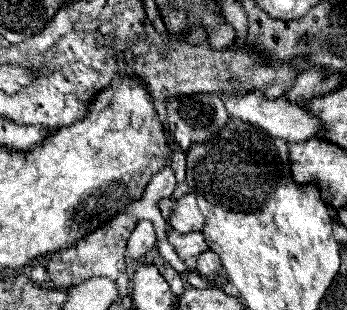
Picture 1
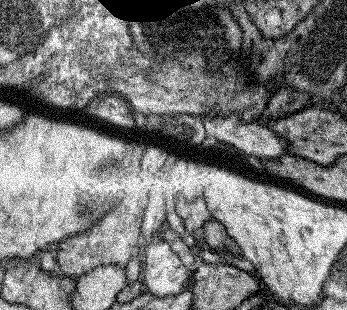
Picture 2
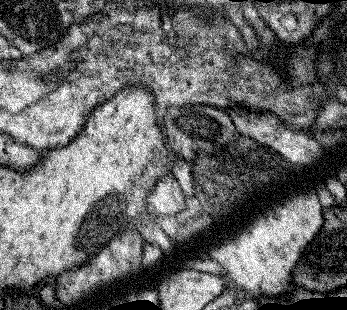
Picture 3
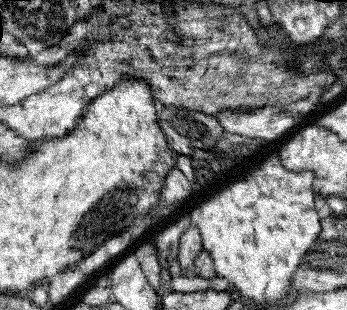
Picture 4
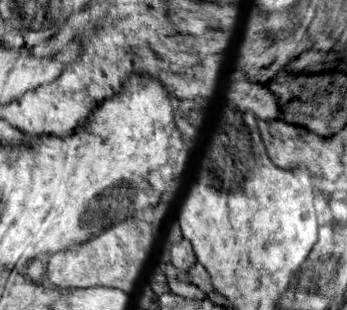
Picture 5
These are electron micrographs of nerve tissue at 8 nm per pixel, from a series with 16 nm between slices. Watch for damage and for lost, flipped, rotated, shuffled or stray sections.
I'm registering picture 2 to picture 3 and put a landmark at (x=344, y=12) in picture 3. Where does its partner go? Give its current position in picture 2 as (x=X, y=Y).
(x=326, y=6)

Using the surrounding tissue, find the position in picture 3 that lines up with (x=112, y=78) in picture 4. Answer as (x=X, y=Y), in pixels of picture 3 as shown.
(x=114, y=85)

